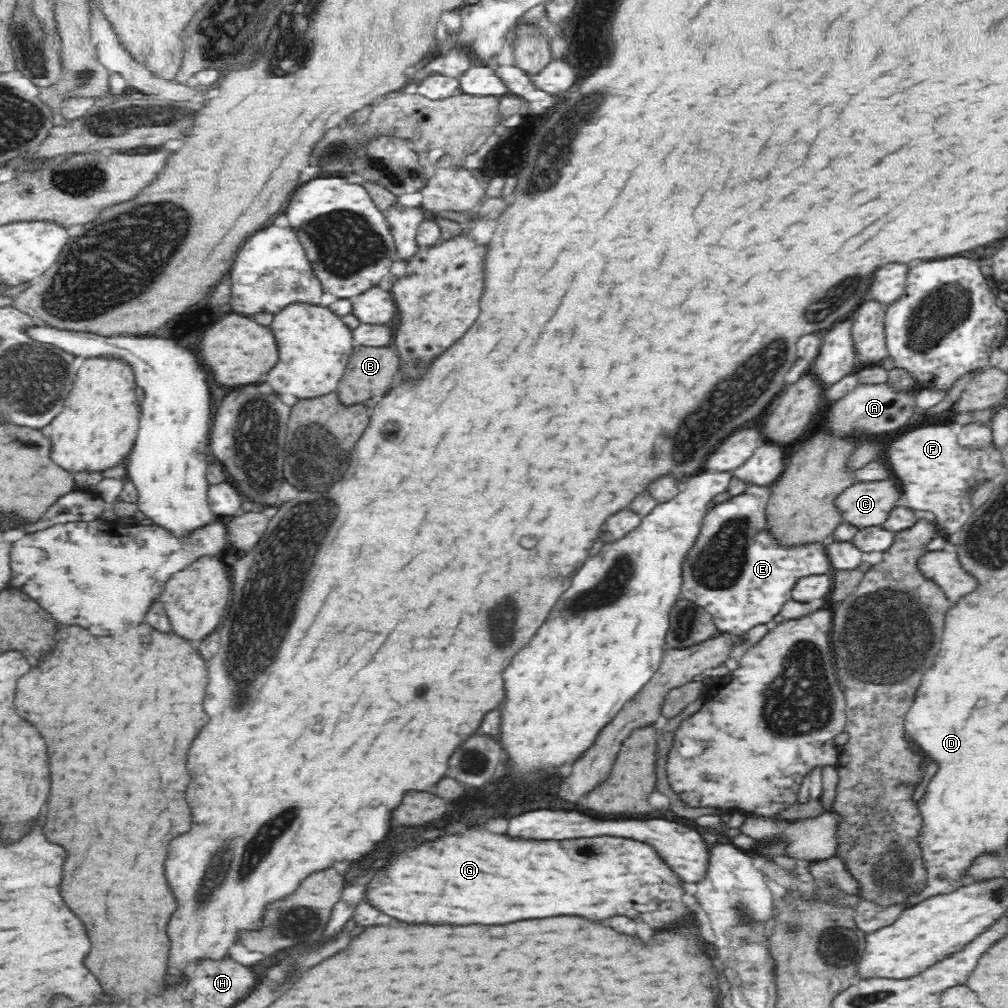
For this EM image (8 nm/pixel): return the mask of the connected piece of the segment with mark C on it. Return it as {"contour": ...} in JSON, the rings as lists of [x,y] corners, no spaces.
{"contour":[[[896,478],[857,481],[837,496],[836,505],[842,511],[842,520],[858,528],[881,525],[902,502],[900,492]]]}

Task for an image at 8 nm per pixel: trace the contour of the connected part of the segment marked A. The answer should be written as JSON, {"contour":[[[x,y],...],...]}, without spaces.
{"contour":[[[859,383],[850,391],[850,394],[838,400],[832,410],[830,410],[830,427],[834,430],[851,431],[858,428],[862,432],[872,432],[872,434],[880,434],[880,432],[890,432],[896,430],[904,424],[908,424],[908,420],[919,414],[916,406],[916,391],[896,390],[892,384],[883,383]]]}

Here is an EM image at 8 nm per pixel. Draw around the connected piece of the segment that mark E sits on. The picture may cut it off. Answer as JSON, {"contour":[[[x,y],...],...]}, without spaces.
{"contour":[[[750,483],[740,494],[712,505],[704,517],[698,540],[684,561],[679,596],[710,614],[720,634],[740,637],[754,626],[770,622],[784,602],[790,600],[798,578],[830,573],[833,569],[826,543],[784,545],[772,535],[766,517],[771,485]]]}

